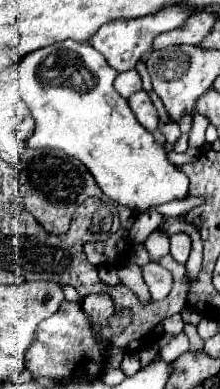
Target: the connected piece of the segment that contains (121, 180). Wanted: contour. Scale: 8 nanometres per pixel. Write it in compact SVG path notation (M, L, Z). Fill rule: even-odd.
M63 41L23 57L23 61L19 61L17 65L17 85L21 99L27 103L35 119L35 133L29 139L29 145L61 149L67 155L77 157L95 177L101 191L111 201L129 207L133 213L145 213L151 207L161 205L161 201L165 203L165 201L187 199L189 195L187 175L181 173L179 167L167 159L165 147L157 143L155 137L147 129L143 129L143 125L139 125L131 107L127 105L127 99L123 99L115 91L113 87L115 77L117 71L89 43Z

